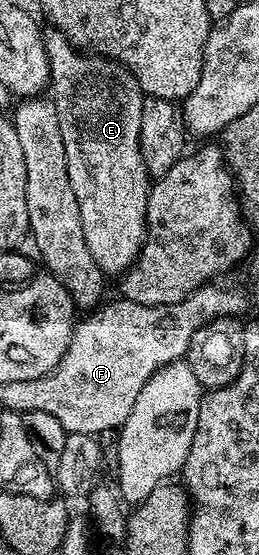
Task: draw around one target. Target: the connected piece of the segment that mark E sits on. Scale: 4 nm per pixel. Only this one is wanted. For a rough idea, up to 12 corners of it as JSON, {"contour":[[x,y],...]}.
{"contour":[[45,31],[86,247],[116,278],[148,234],[146,97]]}

